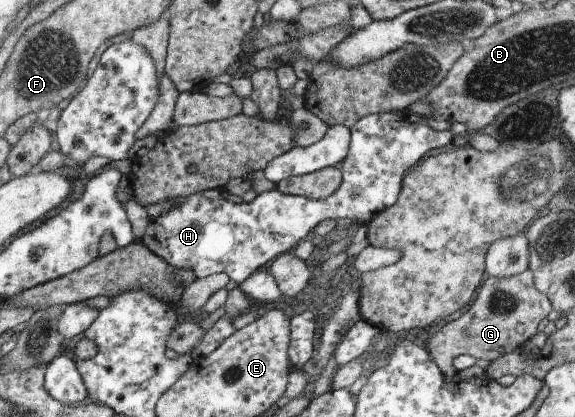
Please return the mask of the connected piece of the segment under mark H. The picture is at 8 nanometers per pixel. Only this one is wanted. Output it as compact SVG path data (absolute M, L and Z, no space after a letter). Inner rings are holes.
M403 109L397 113L373 114L359 119L350 127L350 147L343 159L343 178L339 189L327 199L311 199L305 196L281 193L275 189L257 194L250 202L233 203L222 196L221 189L207 189L176 199L178 205L157 217L149 217L141 238L142 244L177 269L191 269L196 278L216 273L226 273L238 284L251 273L282 253L294 251L301 239L309 235L323 220L340 220L360 223L364 227L376 213L395 205L405 173L428 151L452 143L455 134L450 129L437 131L429 127L428 117Z

